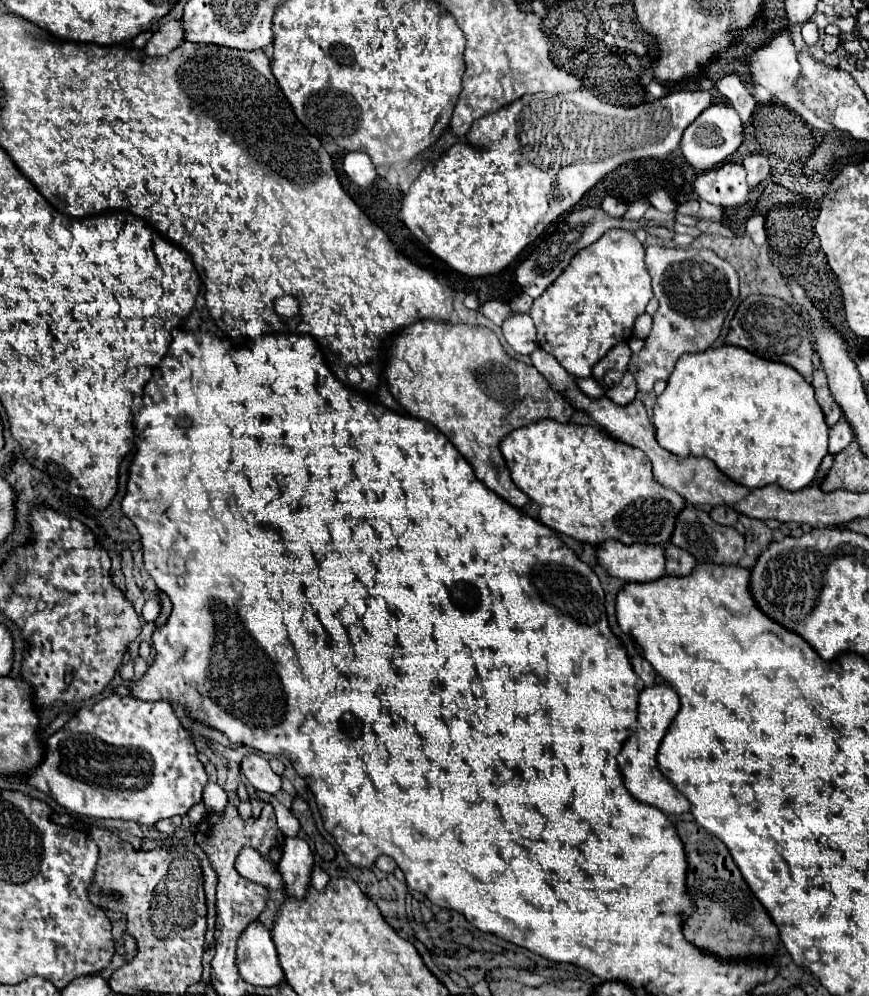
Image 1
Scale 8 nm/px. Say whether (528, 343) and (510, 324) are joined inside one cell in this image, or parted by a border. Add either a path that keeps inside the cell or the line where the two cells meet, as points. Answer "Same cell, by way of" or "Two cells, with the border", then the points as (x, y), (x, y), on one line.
Same cell, by way of (517, 339)

